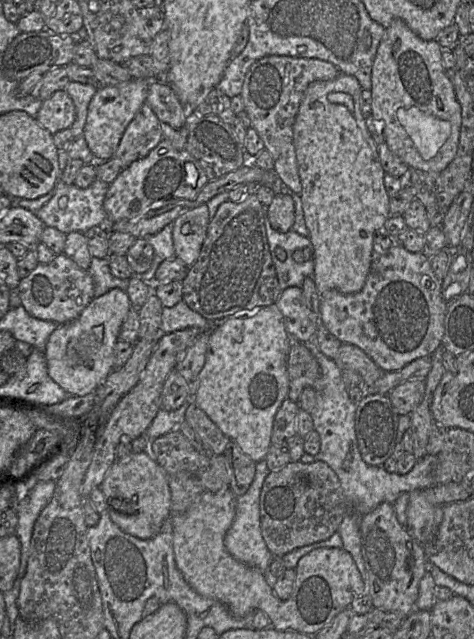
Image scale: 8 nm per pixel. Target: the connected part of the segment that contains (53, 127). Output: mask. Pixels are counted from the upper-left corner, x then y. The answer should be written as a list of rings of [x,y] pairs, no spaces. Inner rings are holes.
[[[58,90],[42,102],[35,119],[52,135],[68,129],[76,119],[74,102],[66,90]]]

